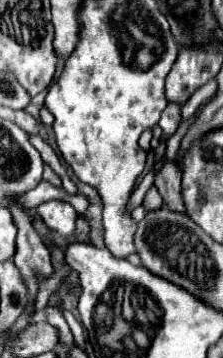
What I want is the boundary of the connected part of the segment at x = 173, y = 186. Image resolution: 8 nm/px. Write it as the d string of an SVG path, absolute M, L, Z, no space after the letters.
M165 161L161 173L155 175L155 187L159 189L163 203L169 211L185 213L185 203L181 199L181 175L175 161Z

